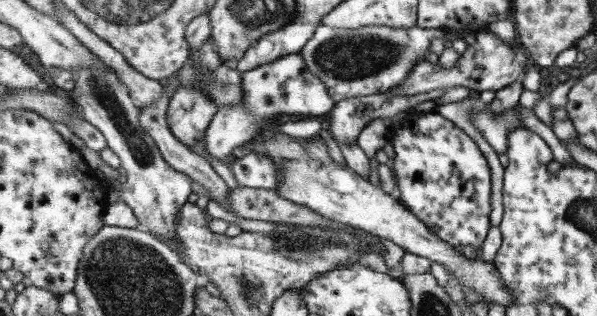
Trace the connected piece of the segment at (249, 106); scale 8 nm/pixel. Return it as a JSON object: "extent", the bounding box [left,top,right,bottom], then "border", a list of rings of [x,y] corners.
{"extent":[205,52,336,164],"border":[[[300,52],[288,54],[275,62],[243,73],[241,87],[244,90],[242,104],[219,109],[205,138],[208,154],[227,164],[239,147],[243,147],[259,134],[262,121],[287,114],[294,114],[296,117],[302,114],[323,116],[331,113],[336,105],[334,98],[328,93],[328,86],[319,75],[308,69]]]}

